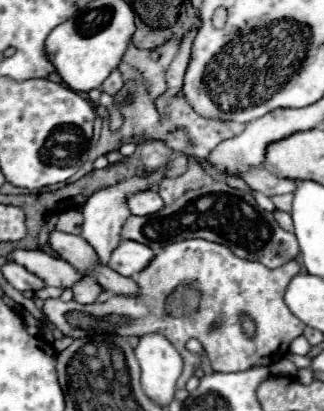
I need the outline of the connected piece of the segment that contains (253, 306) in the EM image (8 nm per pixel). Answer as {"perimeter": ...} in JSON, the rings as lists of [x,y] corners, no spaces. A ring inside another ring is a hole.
{"perimeter":[[[200,238],[180,240],[166,246],[142,272],[138,272],[138,298],[122,298],[114,294],[106,300],[106,304],[78,304],[74,300],[64,302],[60,298],[50,298],[44,302],[42,310],[48,322],[52,322],[64,336],[74,334],[74,338],[84,338],[94,332],[114,332],[118,336],[142,336],[150,332],[164,334],[184,358],[184,372],[178,378],[178,388],[184,388],[192,372],[200,366],[200,356],[186,350],[186,342],[190,338],[200,340],[216,372],[238,372],[252,366],[270,366],[286,356],[290,342],[304,330],[304,324],[284,304],[284,290],[290,278],[294,278],[298,272],[300,266],[296,260],[290,260],[278,268],[268,268],[260,262],[238,258],[224,244]],[[168,302],[172,302],[172,314],[178,314],[180,318],[166,312]],[[240,314],[248,314],[258,324],[256,338],[246,338],[242,334]],[[214,322],[220,326],[212,328]]]}

